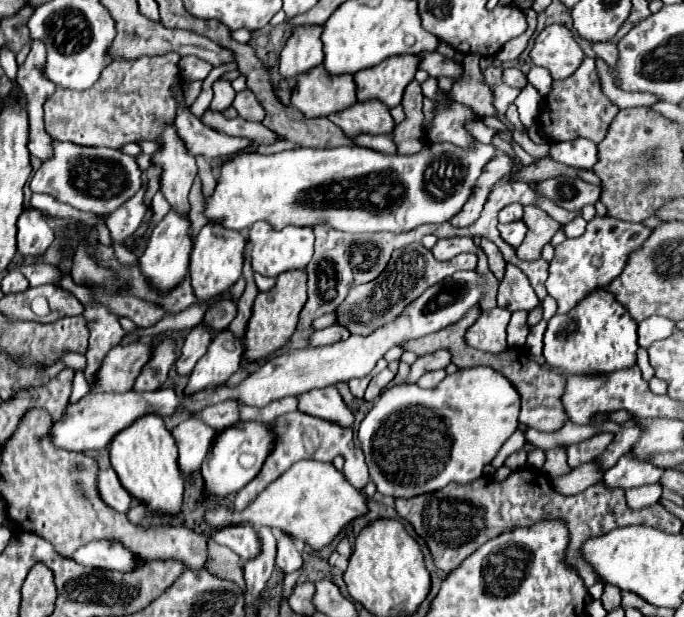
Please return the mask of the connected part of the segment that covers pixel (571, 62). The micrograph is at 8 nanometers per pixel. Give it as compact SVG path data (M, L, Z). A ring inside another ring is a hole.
M550 25L536 37L530 57L534 65L550 69L554 79L566 79L578 69L584 53L564 25Z

